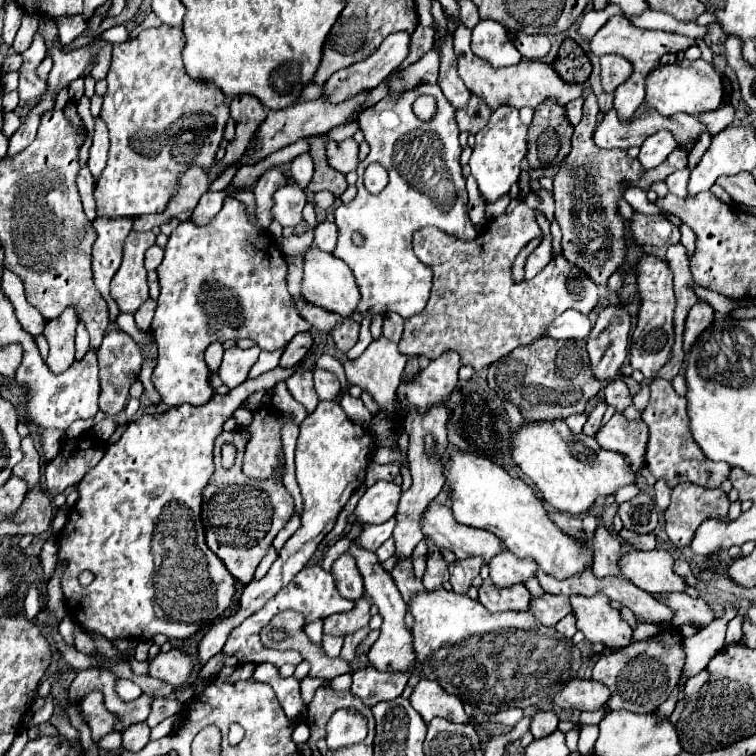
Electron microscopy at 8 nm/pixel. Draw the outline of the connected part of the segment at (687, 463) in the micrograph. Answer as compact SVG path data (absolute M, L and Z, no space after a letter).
M653 379L651 385L651 399L641 413L641 419L645 421L649 429L649 441L647 441L647 453L645 453L645 463L649 471L655 475L655 479L665 477L669 487L675 487L677 483L691 481L701 487L719 487L727 477L731 467L727 463L713 463L701 455L701 449L697 443L693 443L693 435L689 435L689 413L687 413L687 403L685 397L677 395L671 381L667 379Z

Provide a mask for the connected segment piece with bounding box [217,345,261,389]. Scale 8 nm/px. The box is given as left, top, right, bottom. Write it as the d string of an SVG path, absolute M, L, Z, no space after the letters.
M237 345L225 349L223 353L223 361L219 367L219 377L227 387L237 387L239 383L243 383L247 379L247 373L251 369L251 365L257 361L261 349L259 347L251 347L251 349L241 349Z

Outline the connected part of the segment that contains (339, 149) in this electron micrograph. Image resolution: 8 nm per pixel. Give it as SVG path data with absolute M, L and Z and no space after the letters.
M349 137L341 143L331 141L327 145L327 161L339 173L355 171L357 165L359 165L359 145L357 145L357 141L353 137Z

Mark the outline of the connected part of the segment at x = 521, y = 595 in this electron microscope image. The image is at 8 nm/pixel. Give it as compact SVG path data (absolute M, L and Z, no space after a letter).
M485 579L479 589L479 601L489 611L527 611L531 603L531 593L525 585L513 585L507 589L497 589L491 579Z

